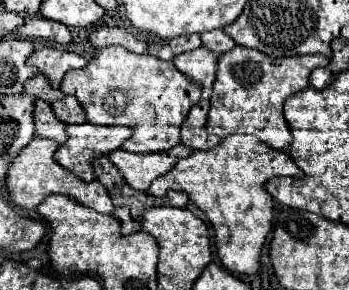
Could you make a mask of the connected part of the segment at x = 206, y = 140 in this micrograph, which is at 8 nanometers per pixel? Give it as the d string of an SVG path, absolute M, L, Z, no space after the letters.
M200 100L188 114L188 118L184 120L182 126L182 144L194 150L210 150L214 148L220 138L208 134L206 130L206 118L208 118L208 108L210 102L208 100Z

